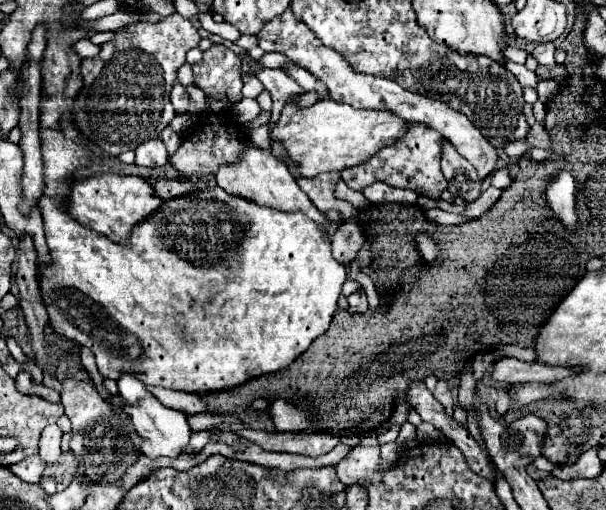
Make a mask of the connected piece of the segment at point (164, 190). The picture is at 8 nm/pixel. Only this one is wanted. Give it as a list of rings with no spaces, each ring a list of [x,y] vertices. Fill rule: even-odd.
[[[157,179],[153,183],[153,189],[155,189],[155,195],[157,197],[169,199],[169,197],[177,197],[177,195],[191,193],[197,187],[191,181],[187,181],[187,179]]]

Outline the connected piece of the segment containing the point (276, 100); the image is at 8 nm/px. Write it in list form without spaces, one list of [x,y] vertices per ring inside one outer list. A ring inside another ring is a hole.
[[[261,67],[253,73],[261,83],[263,87],[271,93],[272,109],[271,109],[271,121],[277,123],[280,119],[281,109],[285,105],[285,101],[293,101],[295,95],[303,93],[303,89],[283,71],[283,69],[267,69],[267,67]]]

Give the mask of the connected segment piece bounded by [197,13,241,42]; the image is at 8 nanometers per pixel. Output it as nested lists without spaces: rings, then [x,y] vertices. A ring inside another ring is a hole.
[[[199,13],[197,19],[201,21],[203,29],[213,33],[213,35],[219,35],[224,40],[235,42],[241,36],[240,32],[231,24],[227,22],[216,23],[211,19],[211,13]]]

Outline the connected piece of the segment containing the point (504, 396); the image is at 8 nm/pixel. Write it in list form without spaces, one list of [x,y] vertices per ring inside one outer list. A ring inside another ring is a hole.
[[[496,387],[498,392],[498,400],[496,402],[496,410],[500,415],[504,415],[510,409],[510,398],[508,392],[503,387]]]

